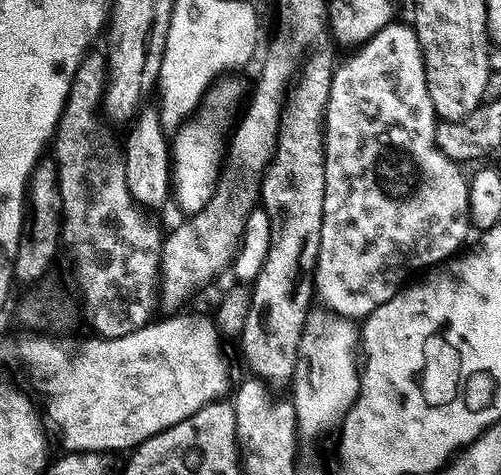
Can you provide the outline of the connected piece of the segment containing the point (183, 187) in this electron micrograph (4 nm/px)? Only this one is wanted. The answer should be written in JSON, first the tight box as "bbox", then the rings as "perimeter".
{"bbox":[170,77,245,216],"perimeter":[[[227,77],[217,78],[207,88],[198,110],[174,132],[173,142],[170,144],[173,203],[175,199],[184,216],[196,215],[201,209],[205,209],[209,197],[215,192],[215,183],[219,180],[221,164],[225,159],[225,140],[232,130],[232,120],[236,118],[245,99],[242,81],[225,78]]]}

